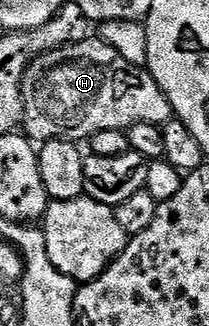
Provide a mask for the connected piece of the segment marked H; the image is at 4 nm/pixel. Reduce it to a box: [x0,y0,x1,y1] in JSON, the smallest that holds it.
[19,37,174,144]

